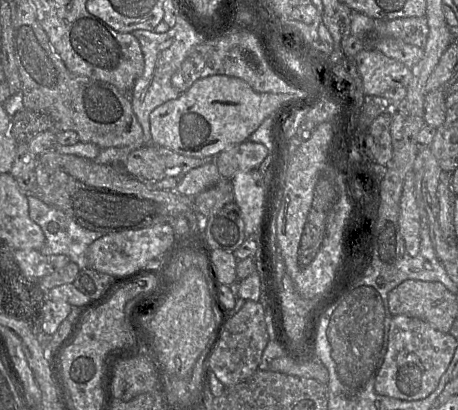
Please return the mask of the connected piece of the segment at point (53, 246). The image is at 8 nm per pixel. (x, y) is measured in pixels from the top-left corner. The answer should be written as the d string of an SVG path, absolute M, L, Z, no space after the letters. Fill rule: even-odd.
M26 195L29 217L42 229L45 242L39 250L43 255L66 255L79 269L89 268L88 247L102 235L86 229L63 211L45 204L34 195Z

